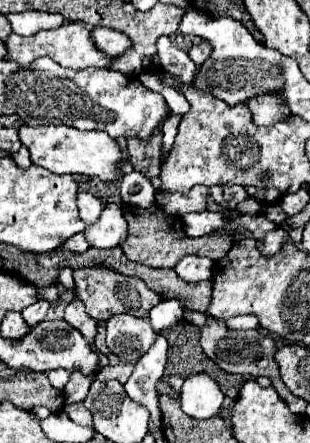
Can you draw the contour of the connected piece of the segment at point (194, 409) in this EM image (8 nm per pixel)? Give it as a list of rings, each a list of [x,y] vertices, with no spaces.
[[[195,374],[195,376],[185,378],[183,390],[179,396],[181,396],[183,412],[197,420],[219,416],[219,410],[225,398],[217,382],[205,374]]]

